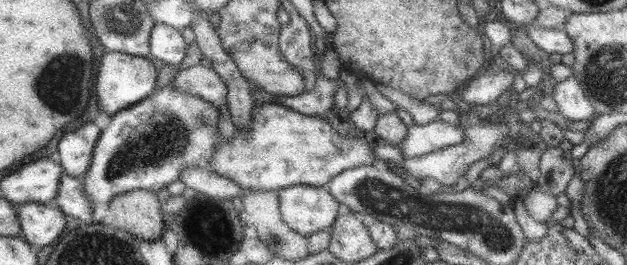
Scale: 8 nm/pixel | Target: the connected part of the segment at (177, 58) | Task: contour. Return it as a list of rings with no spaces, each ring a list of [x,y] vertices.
[[[163,23],[152,26],[148,46],[150,46],[149,57],[170,65],[179,65],[184,57],[185,49],[188,48],[180,36],[180,30]]]

